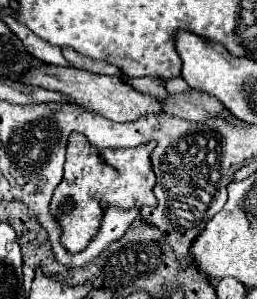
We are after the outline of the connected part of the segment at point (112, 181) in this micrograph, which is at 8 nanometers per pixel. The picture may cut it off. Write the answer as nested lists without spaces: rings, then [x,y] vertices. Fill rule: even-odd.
[[[72,132],[68,138],[66,148],[66,164],[64,164],[64,178],[56,186],[50,212],[60,222],[64,236],[62,242],[70,252],[80,252],[88,246],[92,236],[98,232],[102,214],[108,206],[120,208],[142,208],[142,206],[156,206],[154,198],[154,172],[150,166],[150,152],[154,150],[156,142],[146,142],[136,148],[94,148],[88,138],[80,132]]]

